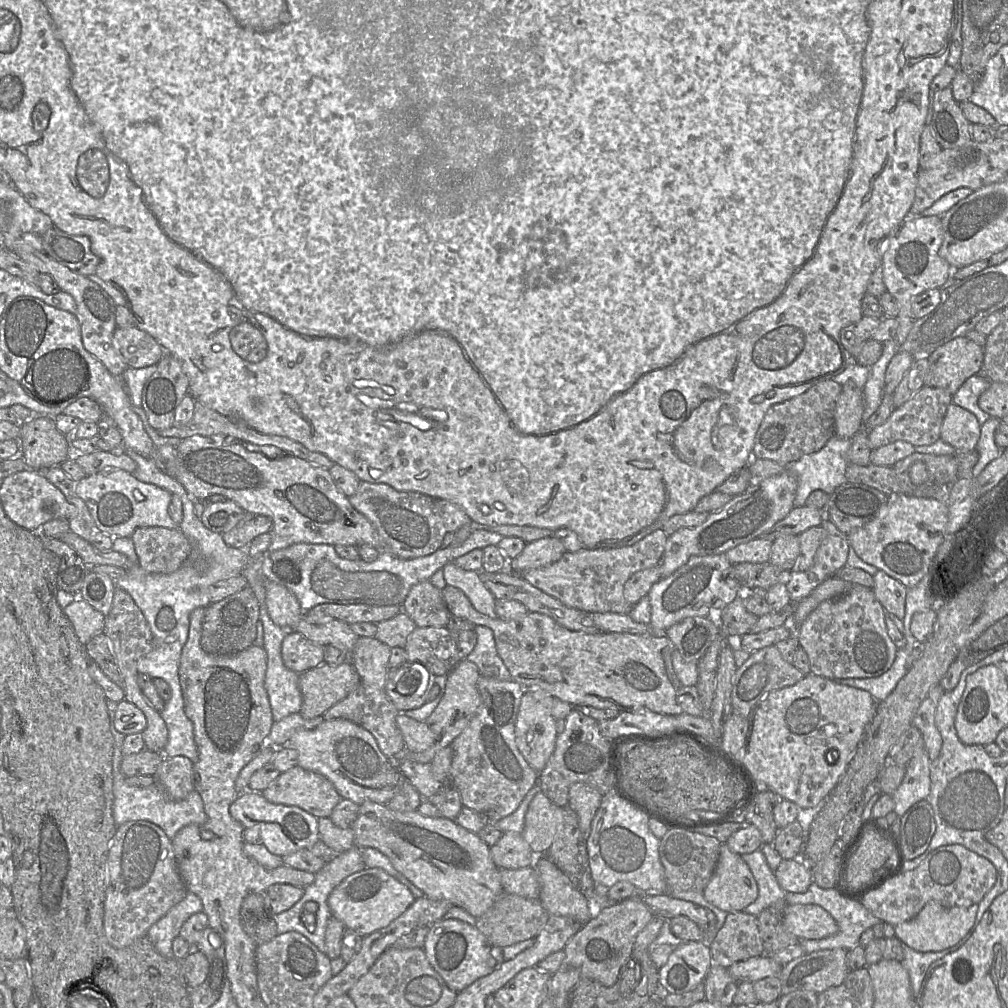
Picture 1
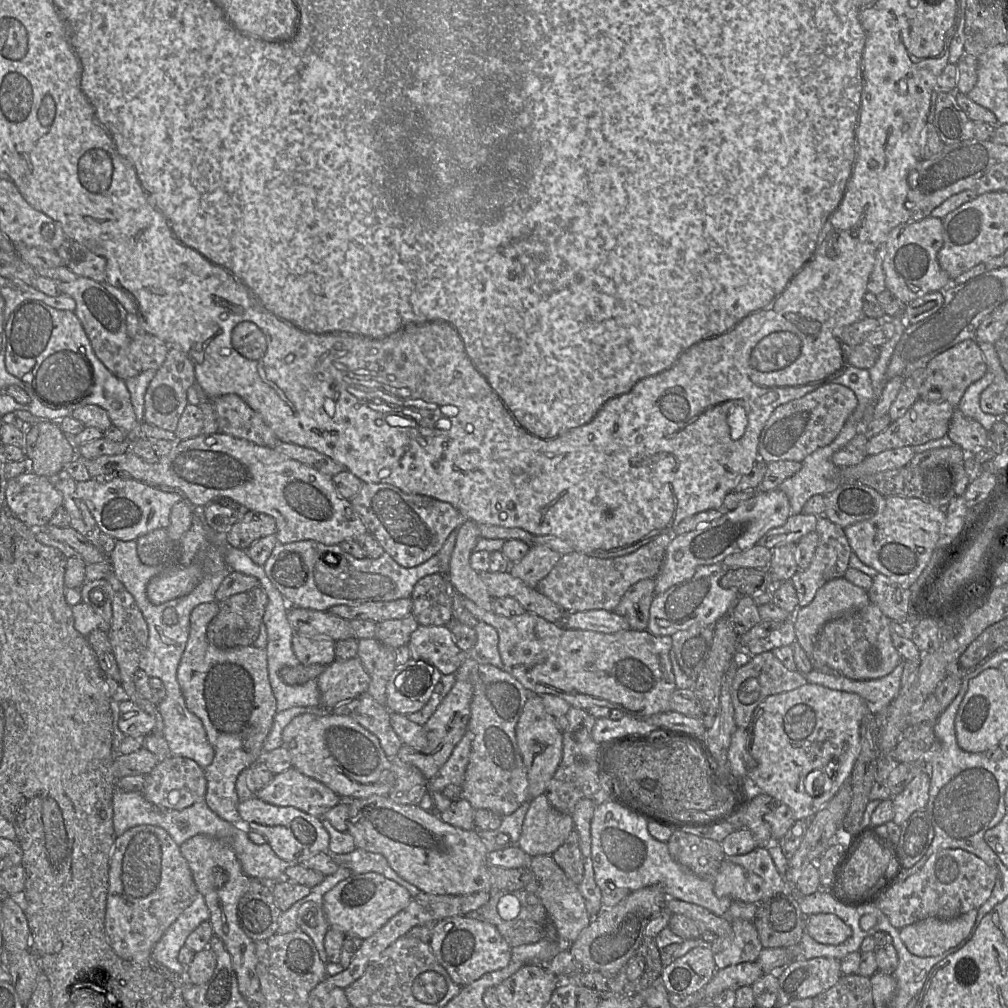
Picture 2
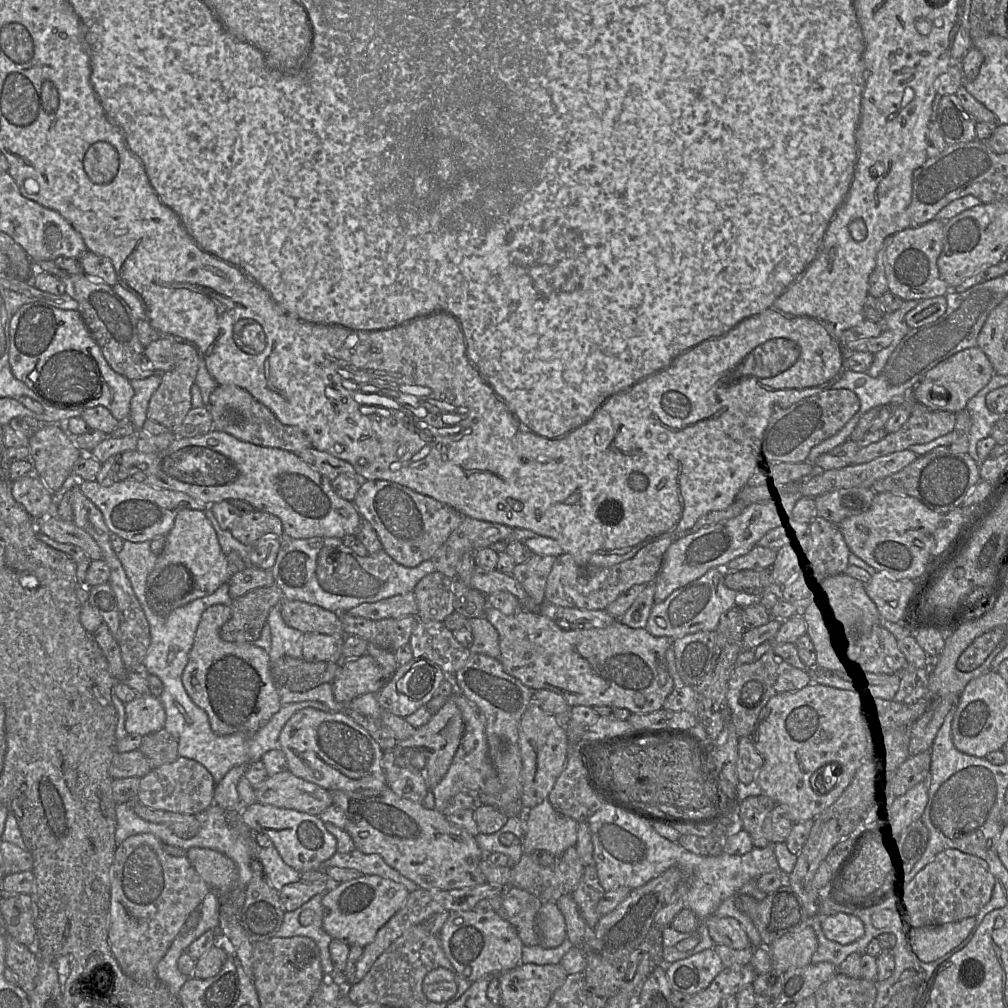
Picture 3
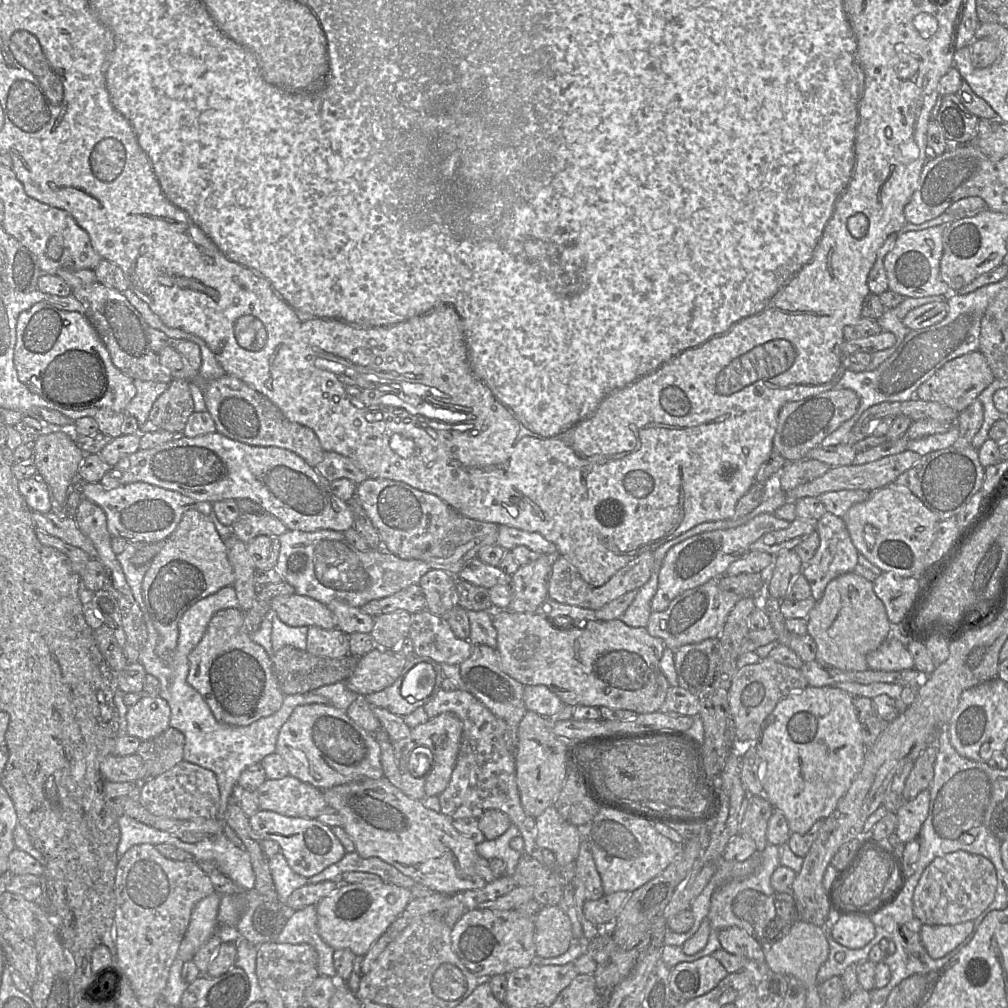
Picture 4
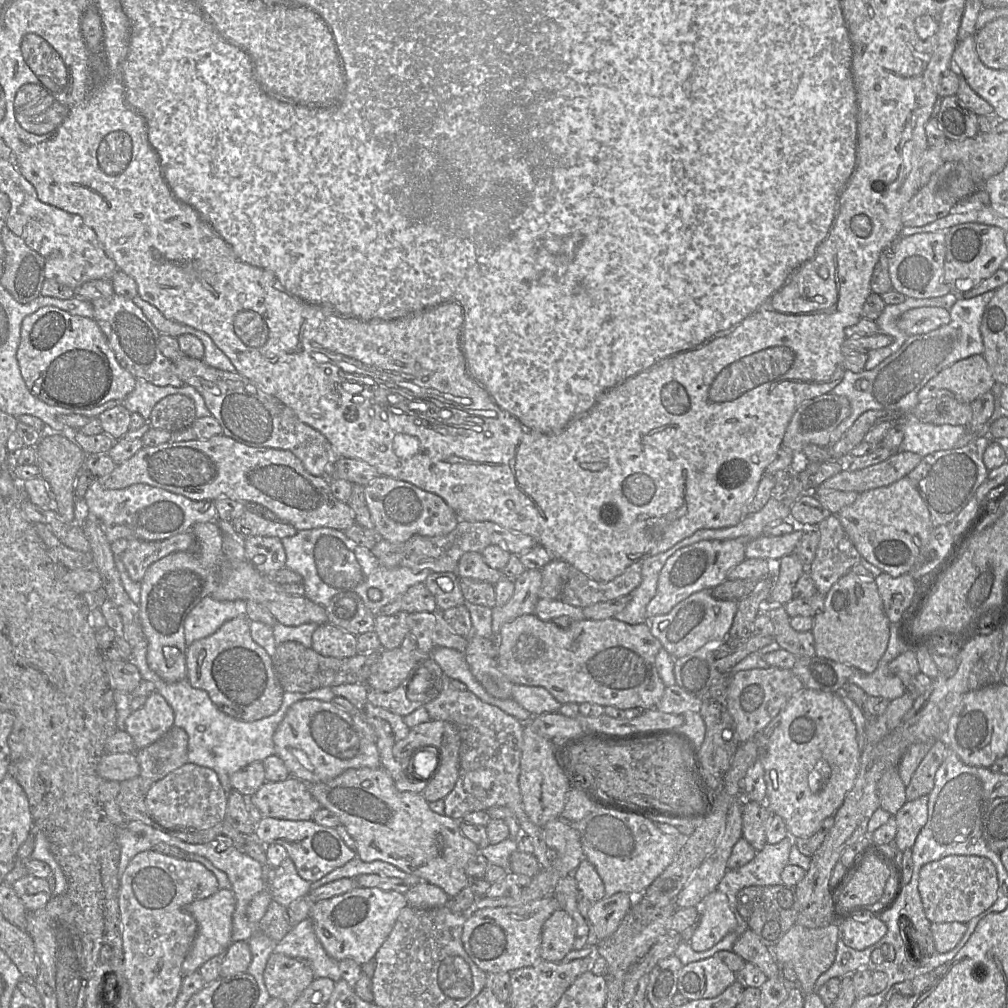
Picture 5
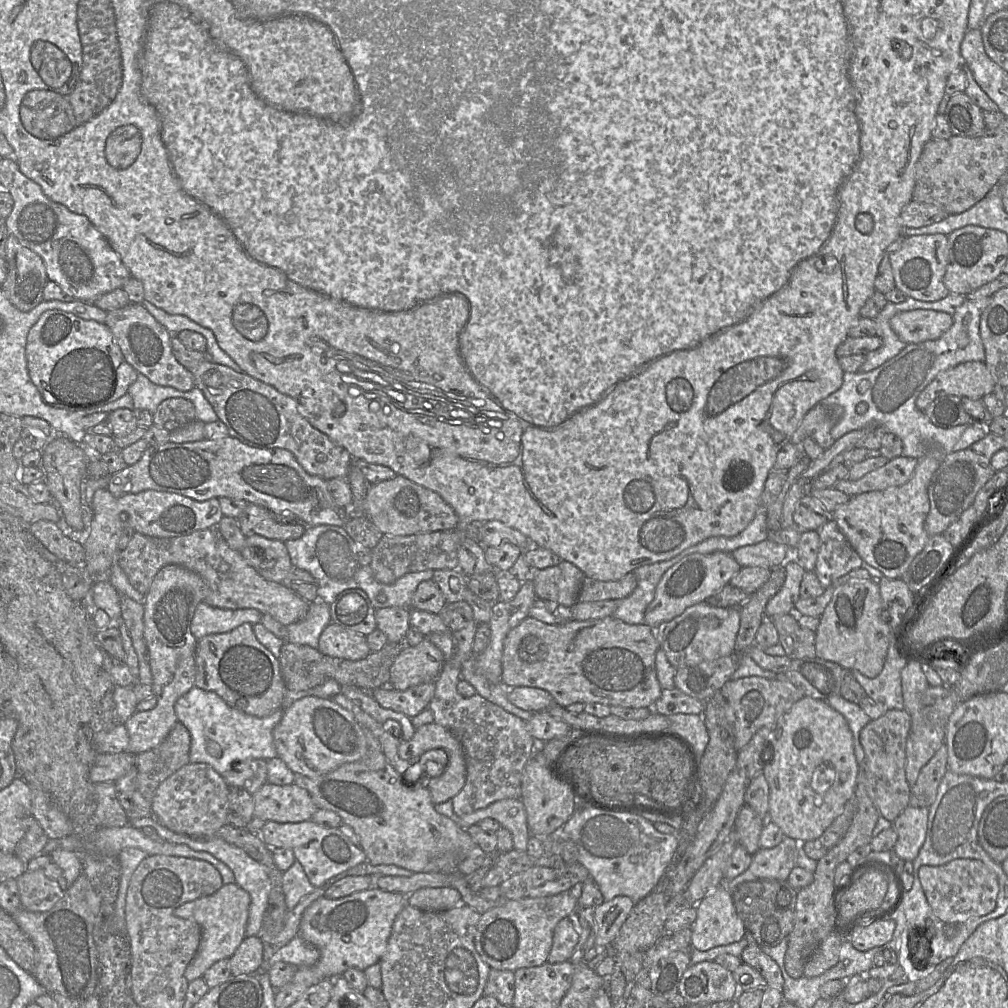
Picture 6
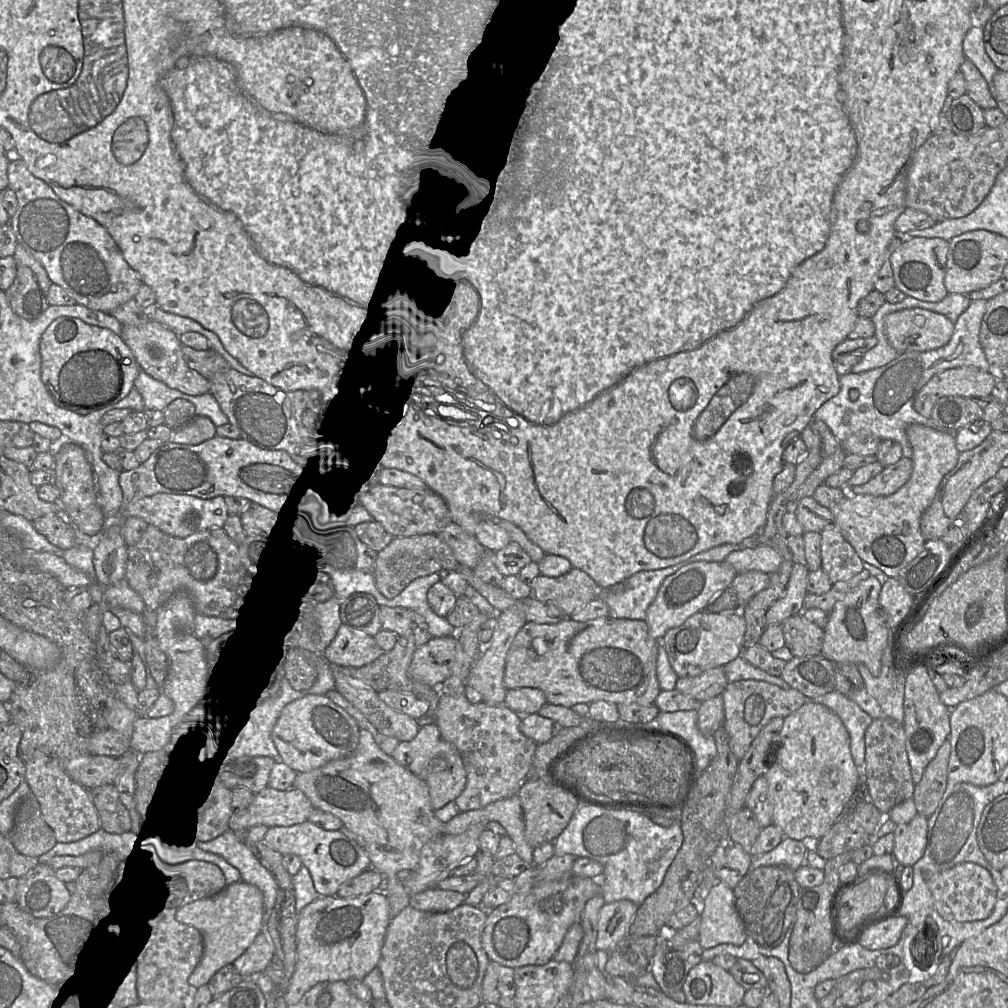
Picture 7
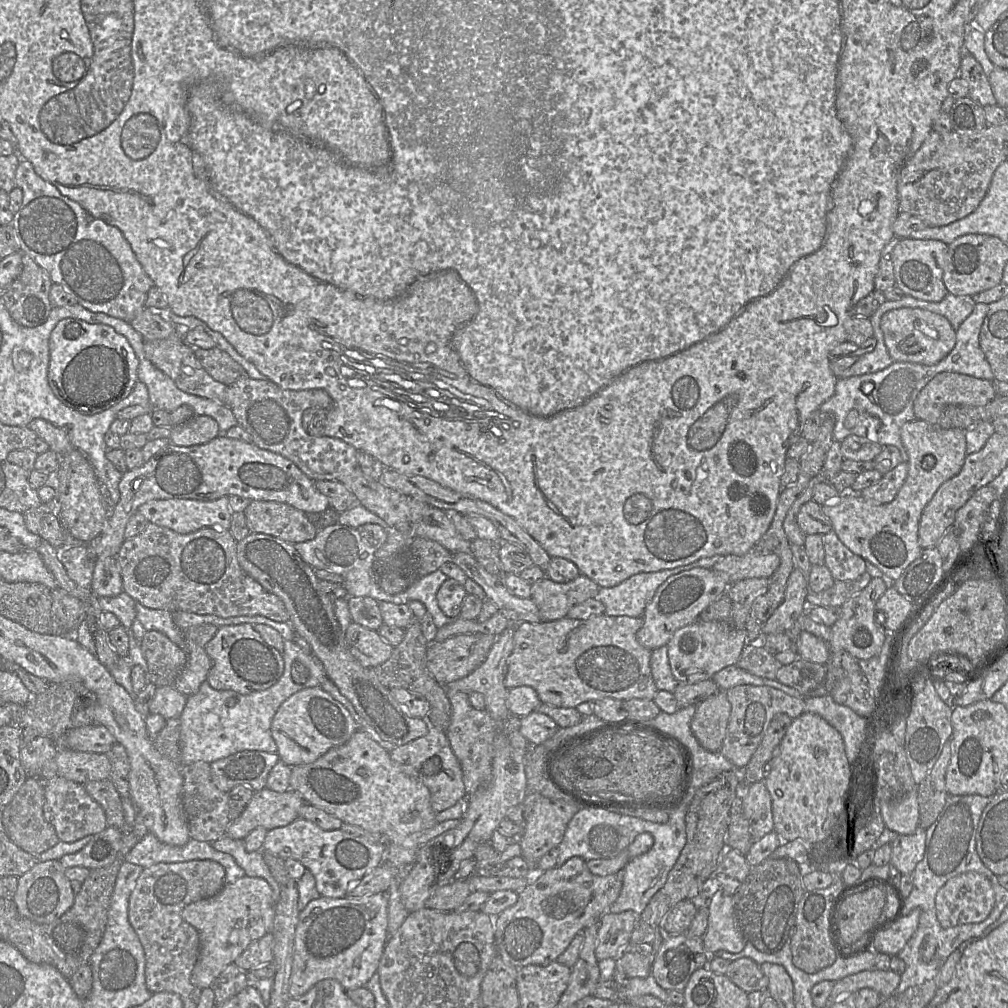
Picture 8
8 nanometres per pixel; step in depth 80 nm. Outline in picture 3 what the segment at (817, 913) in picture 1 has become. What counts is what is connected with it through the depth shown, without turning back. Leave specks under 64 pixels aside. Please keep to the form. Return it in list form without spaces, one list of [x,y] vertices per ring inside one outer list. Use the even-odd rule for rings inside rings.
[[[836,913],[826,916],[821,922],[821,929],[825,937],[841,945],[848,945],[865,932],[864,923],[855,915]]]

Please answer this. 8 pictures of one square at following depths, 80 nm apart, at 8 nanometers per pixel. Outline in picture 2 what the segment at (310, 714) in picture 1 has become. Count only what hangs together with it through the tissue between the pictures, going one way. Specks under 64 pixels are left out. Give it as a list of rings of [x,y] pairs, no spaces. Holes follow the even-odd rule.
[[[358,657],[349,660],[334,660],[325,666],[316,679],[320,691],[320,705],[333,709],[341,703],[365,693],[370,676]]]

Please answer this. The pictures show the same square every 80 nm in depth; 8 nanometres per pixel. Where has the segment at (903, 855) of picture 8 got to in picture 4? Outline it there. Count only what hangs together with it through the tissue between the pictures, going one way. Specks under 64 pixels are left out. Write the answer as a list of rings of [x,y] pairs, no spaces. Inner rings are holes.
[[[923,790],[915,799],[905,801],[897,810],[897,834],[899,841],[906,844],[917,839],[921,827],[928,816],[930,791]]]

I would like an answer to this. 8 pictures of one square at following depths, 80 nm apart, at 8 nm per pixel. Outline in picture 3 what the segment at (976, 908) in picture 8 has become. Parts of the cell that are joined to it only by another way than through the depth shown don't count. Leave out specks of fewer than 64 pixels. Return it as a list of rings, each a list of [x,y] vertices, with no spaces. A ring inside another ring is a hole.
[[[958,849],[937,854],[896,899],[896,912],[906,926],[943,924],[975,917],[992,896],[995,878],[987,862]]]

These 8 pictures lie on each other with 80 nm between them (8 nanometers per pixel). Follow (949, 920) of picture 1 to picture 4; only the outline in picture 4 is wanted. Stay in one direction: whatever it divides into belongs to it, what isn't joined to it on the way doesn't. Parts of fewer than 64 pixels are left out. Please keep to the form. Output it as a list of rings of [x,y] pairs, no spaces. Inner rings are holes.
[[[973,921],[955,925],[922,925],[921,942],[927,954],[940,959],[962,944],[973,929]]]

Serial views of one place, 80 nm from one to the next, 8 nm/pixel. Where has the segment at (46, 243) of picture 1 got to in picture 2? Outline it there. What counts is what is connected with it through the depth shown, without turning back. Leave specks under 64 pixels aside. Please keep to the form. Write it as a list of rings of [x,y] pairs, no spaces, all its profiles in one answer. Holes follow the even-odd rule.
[[[67,238],[56,250],[56,254],[73,273],[88,277],[99,283],[106,282],[106,260],[94,254],[79,242]]]

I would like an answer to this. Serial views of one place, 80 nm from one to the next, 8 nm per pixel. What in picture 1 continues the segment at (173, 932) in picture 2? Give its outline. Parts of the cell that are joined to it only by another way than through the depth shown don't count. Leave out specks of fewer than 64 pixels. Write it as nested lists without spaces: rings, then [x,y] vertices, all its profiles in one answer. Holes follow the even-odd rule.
[[[188,892],[182,901],[150,927],[147,936],[154,948],[164,957],[174,957],[172,943],[180,935],[182,925],[191,915],[202,911],[201,899],[194,893]]]

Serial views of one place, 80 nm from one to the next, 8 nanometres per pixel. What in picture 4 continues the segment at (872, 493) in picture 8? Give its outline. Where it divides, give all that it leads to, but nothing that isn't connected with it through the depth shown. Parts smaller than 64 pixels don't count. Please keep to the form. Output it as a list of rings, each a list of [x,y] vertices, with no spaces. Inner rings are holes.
[[[905,450],[903,452],[883,457],[879,460],[861,464],[861,465],[847,465],[830,468],[821,477],[803,483],[793,490],[786,492],[789,501],[796,502],[805,497],[818,497],[826,492],[840,491],[840,490],[865,490],[873,492],[879,488],[883,488],[895,482],[897,477],[903,472],[910,469],[921,458],[916,452]]]

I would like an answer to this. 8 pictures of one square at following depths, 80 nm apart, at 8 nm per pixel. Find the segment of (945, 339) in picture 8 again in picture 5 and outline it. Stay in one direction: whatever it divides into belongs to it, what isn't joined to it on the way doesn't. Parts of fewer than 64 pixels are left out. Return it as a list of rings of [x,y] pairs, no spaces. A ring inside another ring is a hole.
[[[920,307],[904,312],[897,320],[897,327],[908,337],[926,334],[948,324],[950,313],[941,307]]]

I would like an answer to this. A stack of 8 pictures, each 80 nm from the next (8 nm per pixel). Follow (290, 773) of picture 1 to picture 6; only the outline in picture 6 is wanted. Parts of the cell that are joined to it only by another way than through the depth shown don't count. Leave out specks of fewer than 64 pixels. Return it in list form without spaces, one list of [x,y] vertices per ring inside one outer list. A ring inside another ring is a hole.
[[[266,782],[252,798],[253,816],[265,822],[303,822],[310,820],[318,808],[308,791],[295,782],[283,786]]]

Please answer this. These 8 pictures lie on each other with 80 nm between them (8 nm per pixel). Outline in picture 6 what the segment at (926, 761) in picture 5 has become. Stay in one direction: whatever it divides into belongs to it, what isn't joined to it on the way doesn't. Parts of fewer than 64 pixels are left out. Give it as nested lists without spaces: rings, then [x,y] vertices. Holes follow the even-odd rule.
[[[942,744],[929,762],[922,767],[916,783],[911,786],[909,805],[928,808],[937,797],[939,785],[948,771],[948,749]]]

